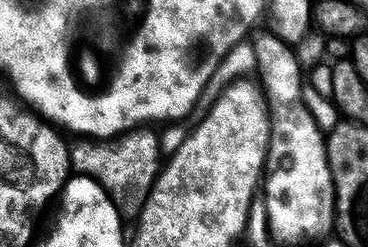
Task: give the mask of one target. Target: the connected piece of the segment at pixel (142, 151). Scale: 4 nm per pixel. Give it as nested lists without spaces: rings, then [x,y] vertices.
[[[137,129],[121,135],[119,139],[80,141],[77,147],[71,148],[73,168],[100,184],[125,216],[135,216],[143,211],[144,203],[156,183],[158,168],[161,166],[160,139],[152,131],[155,130]]]

